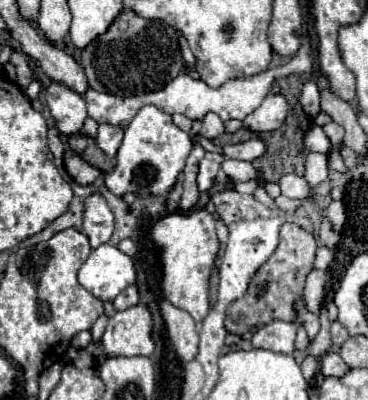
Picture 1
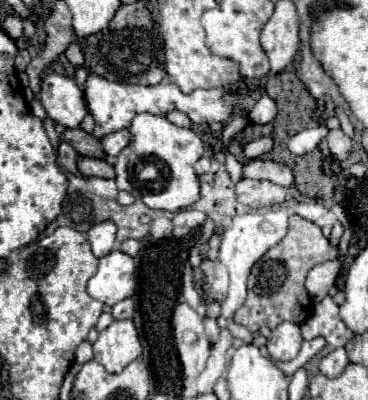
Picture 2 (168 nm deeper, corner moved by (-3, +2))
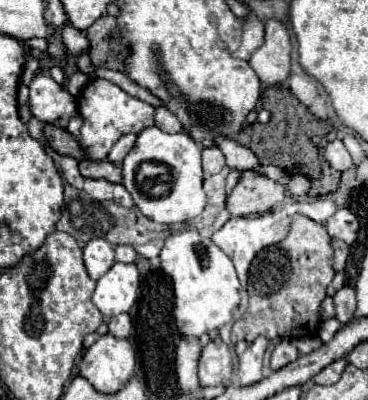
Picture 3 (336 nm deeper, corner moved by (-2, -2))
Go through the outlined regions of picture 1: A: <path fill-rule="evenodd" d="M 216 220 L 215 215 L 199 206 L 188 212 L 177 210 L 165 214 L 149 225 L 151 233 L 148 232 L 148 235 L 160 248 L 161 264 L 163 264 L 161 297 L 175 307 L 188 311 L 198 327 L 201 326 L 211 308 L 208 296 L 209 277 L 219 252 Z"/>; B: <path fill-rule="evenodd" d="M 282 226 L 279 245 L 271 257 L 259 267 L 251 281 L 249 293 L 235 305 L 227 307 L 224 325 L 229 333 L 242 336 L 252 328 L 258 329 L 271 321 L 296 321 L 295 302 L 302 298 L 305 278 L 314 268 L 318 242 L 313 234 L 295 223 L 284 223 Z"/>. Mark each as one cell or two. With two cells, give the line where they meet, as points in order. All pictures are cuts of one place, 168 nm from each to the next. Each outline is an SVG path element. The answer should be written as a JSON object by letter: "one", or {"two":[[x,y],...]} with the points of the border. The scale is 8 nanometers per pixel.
{"A":"one","B":"one"}

